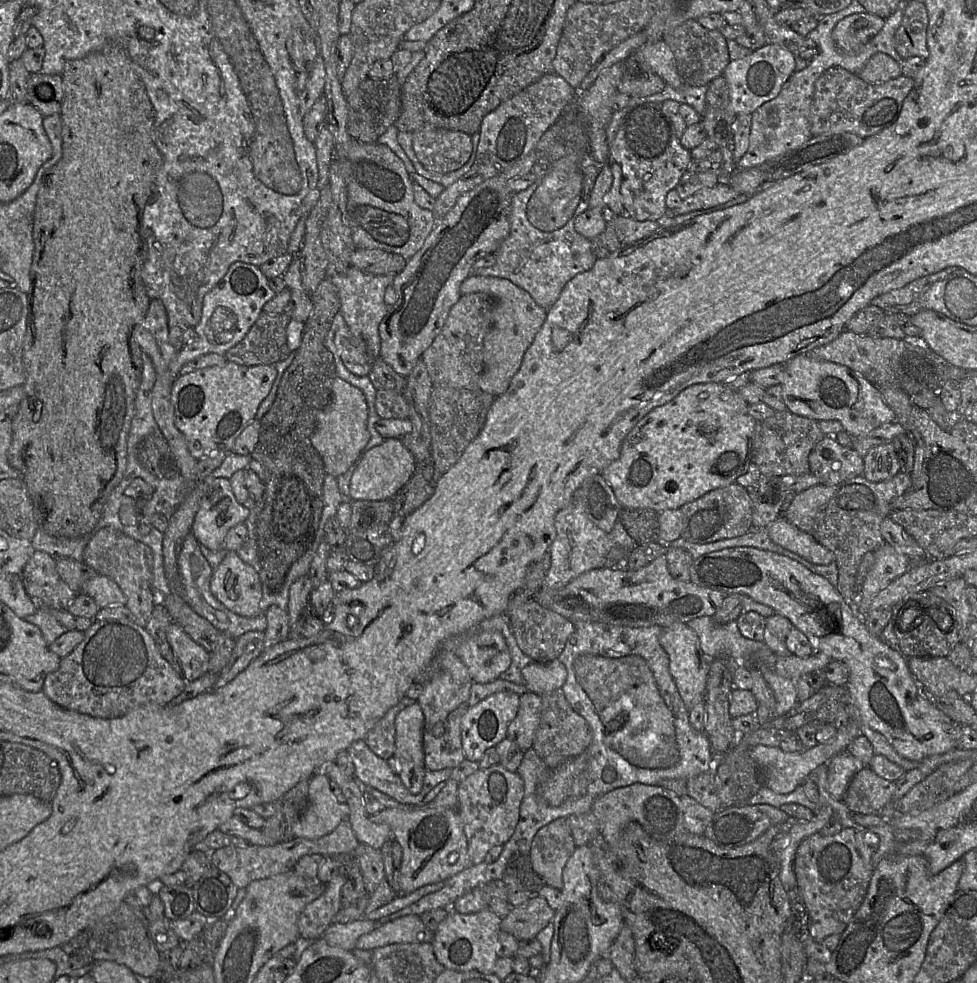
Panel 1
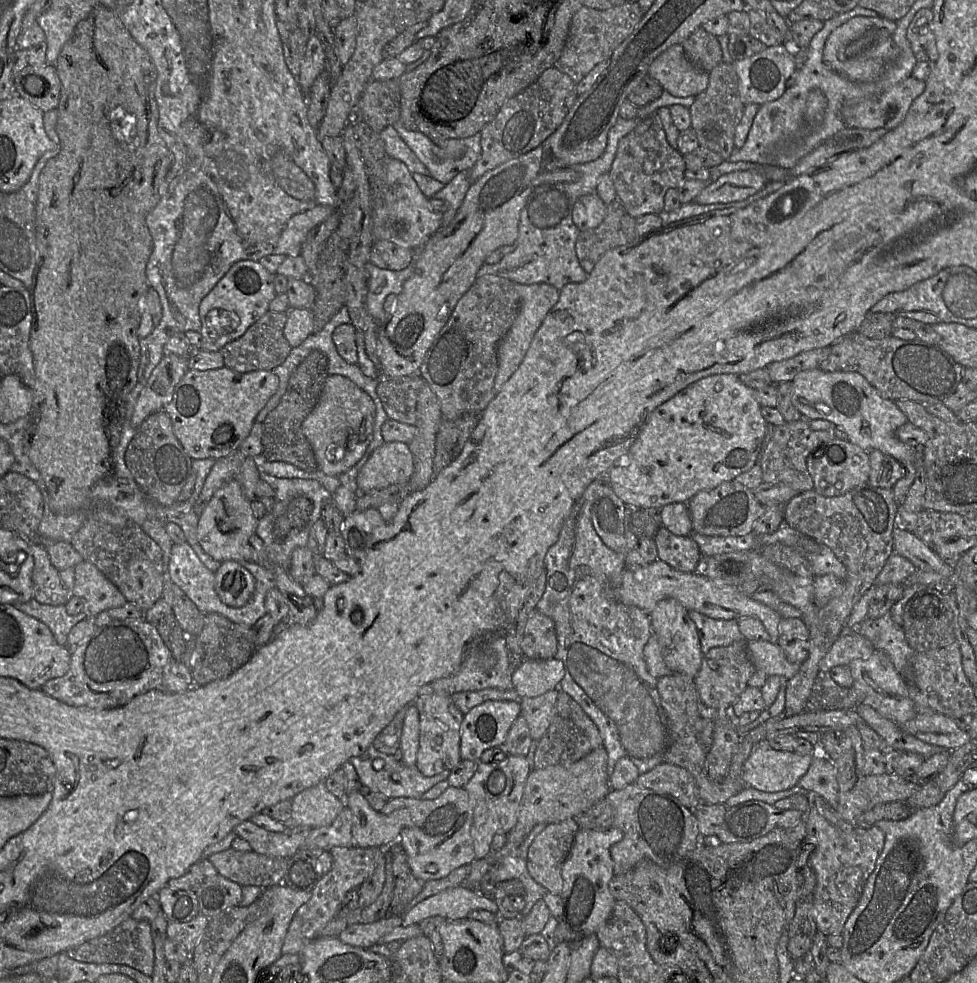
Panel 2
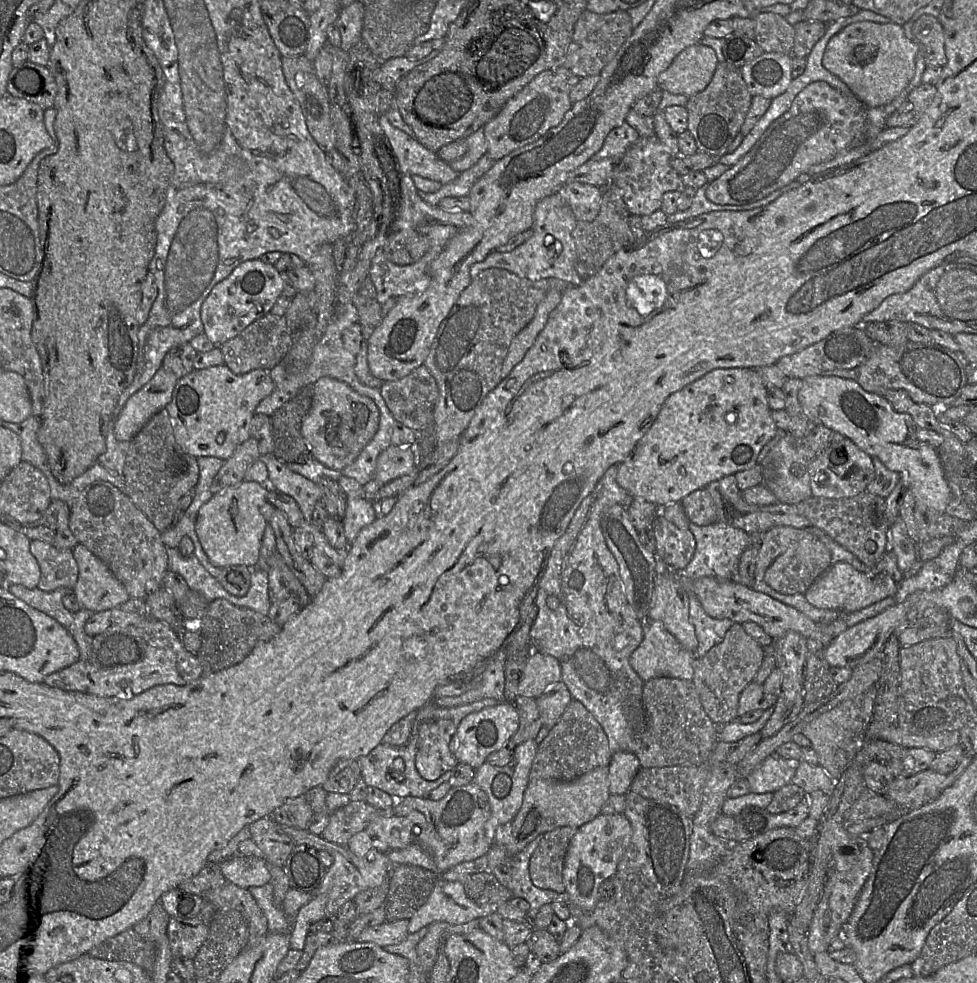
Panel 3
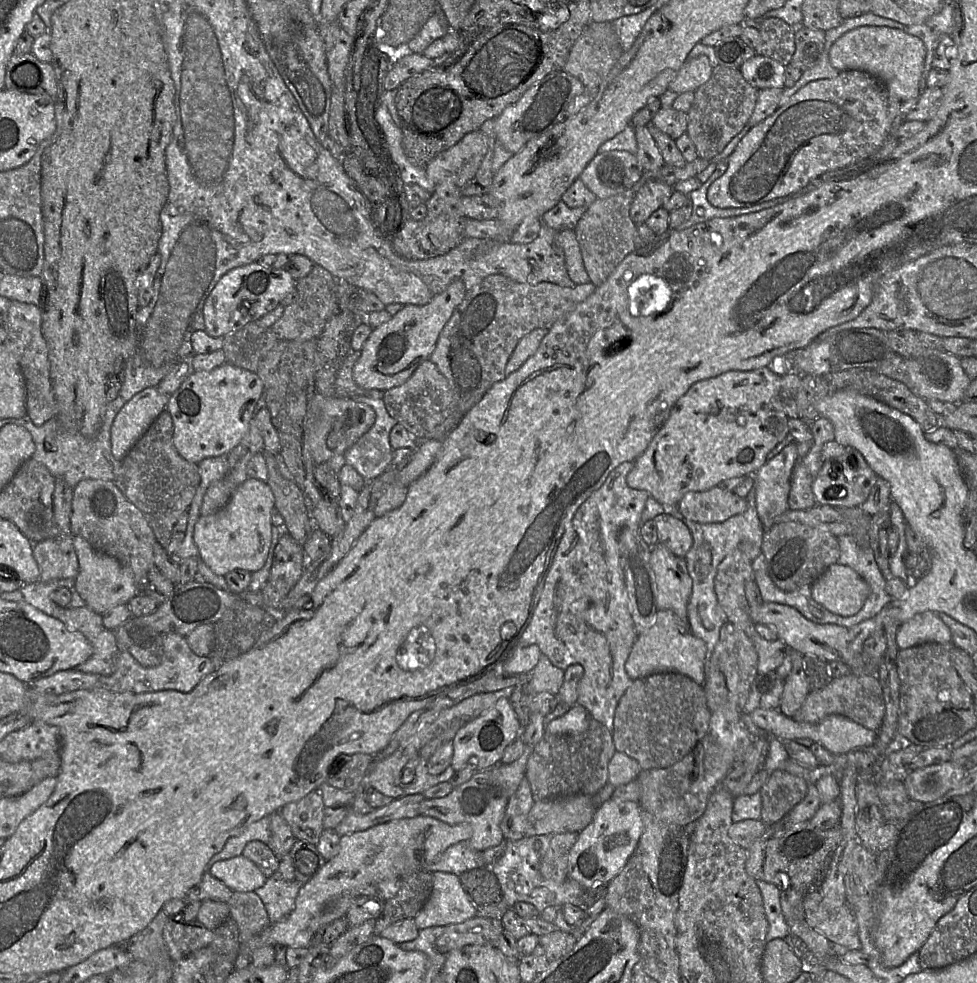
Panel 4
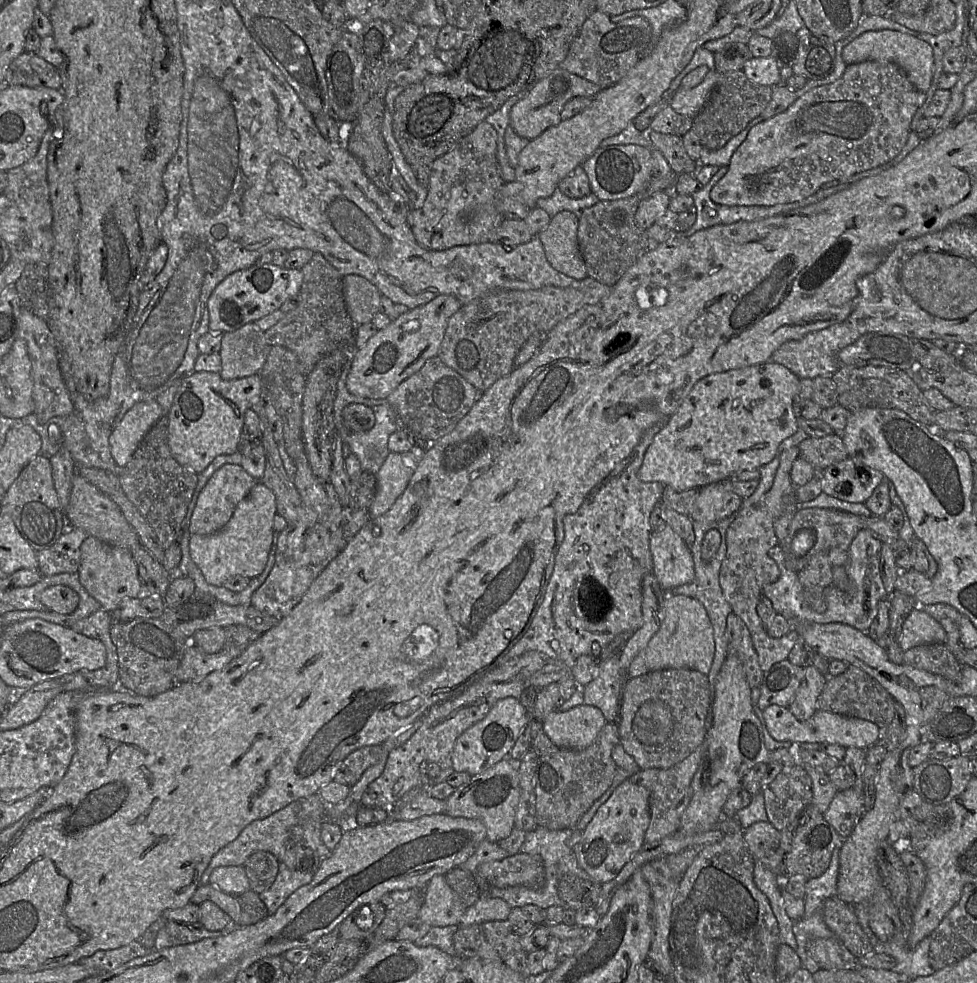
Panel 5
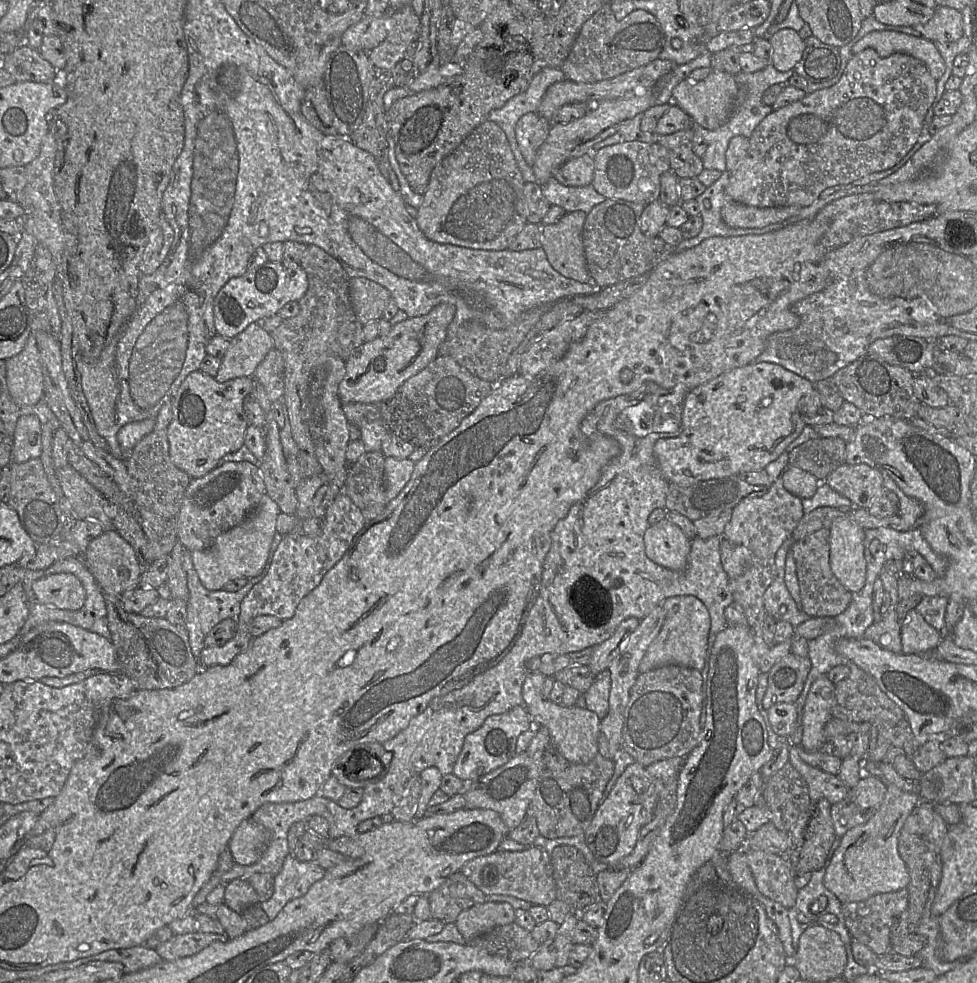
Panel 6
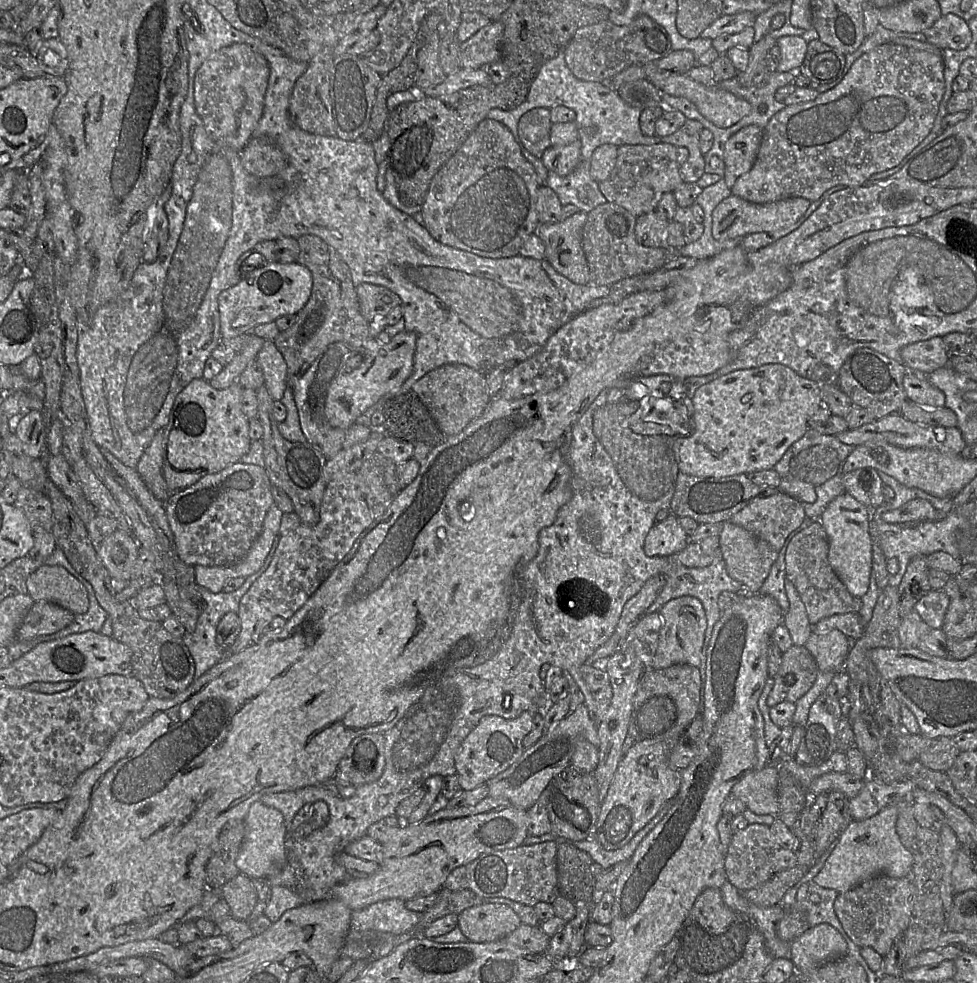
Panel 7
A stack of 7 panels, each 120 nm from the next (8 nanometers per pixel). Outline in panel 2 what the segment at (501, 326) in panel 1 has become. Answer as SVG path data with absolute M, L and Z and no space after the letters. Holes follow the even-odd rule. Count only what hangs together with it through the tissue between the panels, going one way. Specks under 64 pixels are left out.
M515 283L515 289L520 296L521 307L510 329L501 339L497 348L498 371L494 380L494 390L498 392L503 384L522 362L532 339L541 326L550 309L559 299L559 290L547 283L521 284Z

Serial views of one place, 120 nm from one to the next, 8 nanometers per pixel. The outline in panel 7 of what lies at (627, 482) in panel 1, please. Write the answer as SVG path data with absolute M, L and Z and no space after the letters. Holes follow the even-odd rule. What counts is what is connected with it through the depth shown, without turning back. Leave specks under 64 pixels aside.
M769 363L738 369L700 386L692 398L693 431L673 442L680 472L697 477L721 478L773 469L786 450L808 429L808 421L822 405L821 384L800 376L790 367Z

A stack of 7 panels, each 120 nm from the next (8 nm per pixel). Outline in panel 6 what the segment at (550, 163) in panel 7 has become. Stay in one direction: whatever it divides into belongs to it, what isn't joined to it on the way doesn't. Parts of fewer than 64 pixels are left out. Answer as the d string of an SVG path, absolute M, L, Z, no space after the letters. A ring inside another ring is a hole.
M588 153L565 161L553 170L553 177L561 184L570 187L592 184L594 177L593 154Z

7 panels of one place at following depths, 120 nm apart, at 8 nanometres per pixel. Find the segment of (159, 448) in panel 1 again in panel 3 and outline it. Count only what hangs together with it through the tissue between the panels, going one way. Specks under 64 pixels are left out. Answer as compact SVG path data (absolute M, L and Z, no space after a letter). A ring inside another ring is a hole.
M166 409L156 412L130 441L123 474L125 495L160 533L171 527L179 500L198 483L199 467L197 458L184 452L175 441Z

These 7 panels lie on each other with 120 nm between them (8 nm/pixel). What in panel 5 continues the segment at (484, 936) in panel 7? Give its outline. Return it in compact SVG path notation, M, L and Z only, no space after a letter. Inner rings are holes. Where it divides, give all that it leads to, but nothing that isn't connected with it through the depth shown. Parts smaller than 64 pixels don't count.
M481 895L480 899L464 912L458 926L467 927L489 921L504 921L508 919L511 909L503 899Z

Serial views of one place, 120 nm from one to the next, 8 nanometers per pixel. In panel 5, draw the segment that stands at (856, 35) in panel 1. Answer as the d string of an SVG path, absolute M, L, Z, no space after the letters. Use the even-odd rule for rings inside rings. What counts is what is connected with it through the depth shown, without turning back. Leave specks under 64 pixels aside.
M869 30L862 33L843 48L842 59L847 65L867 60L895 63L906 73L909 81L924 93L928 91L934 73L931 45L924 40L896 30Z

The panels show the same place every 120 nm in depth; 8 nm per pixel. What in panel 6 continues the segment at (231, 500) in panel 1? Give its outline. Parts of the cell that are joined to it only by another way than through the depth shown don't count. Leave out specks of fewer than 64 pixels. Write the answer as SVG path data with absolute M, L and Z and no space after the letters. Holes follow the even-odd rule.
M264 494L243 522L220 534L209 548L192 551L192 563L202 585L210 591L216 591L223 589L233 579L250 579L259 575L267 561L280 512L277 503Z

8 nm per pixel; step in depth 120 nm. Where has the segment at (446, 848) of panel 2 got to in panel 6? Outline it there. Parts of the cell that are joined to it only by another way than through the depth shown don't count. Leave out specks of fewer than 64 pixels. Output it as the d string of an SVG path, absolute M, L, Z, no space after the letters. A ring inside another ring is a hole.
M523 752L514 755L506 764L481 776L478 780L467 783L463 793L467 809L491 809L497 812L508 831L513 831L523 820L535 794L540 774L544 770L543 759L533 759Z

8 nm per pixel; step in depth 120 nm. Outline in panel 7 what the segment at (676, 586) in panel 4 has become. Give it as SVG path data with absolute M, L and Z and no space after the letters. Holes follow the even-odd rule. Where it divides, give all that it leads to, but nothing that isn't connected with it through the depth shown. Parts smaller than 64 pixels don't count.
M670 514L650 529L645 538L644 552L649 557L670 556L682 551L689 542L689 535L679 523L678 517Z

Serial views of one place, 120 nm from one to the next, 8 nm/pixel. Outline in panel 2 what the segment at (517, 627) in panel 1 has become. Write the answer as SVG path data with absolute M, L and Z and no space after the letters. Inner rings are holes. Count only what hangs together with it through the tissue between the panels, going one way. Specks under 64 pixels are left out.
M534 610L527 620L520 646L528 659L555 658L558 641L554 621Z

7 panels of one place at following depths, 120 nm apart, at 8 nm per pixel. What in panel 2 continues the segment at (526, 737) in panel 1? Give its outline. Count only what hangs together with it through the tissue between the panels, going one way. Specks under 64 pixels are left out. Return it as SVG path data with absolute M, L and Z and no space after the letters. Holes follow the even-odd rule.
M554 689L538 697L521 698L521 715L525 718L530 735L538 741L548 730L556 707L560 689Z

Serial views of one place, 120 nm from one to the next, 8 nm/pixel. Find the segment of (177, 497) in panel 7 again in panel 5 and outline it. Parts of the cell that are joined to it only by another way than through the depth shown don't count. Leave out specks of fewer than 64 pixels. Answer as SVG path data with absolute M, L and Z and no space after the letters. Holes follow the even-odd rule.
M224 464L209 478L201 490L193 510L189 532L207 535L220 530L232 517L237 504L250 492L257 482L241 464Z

